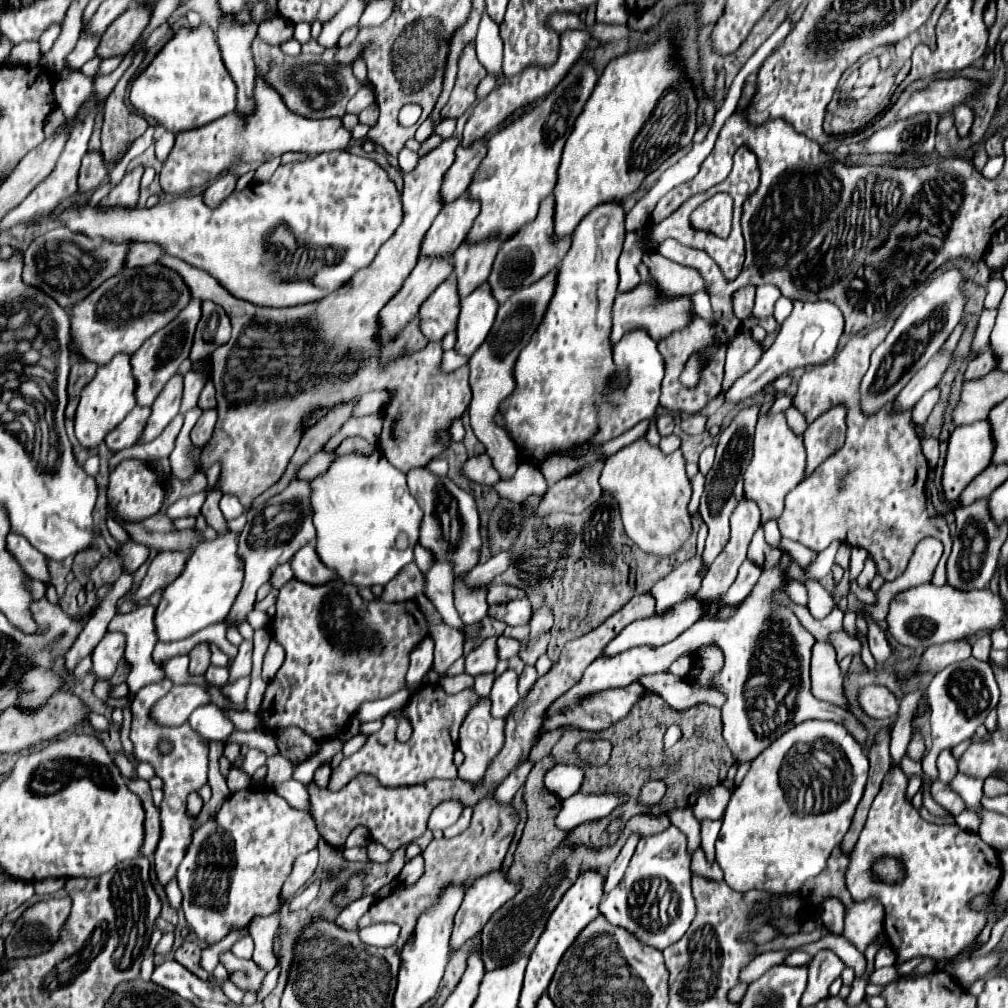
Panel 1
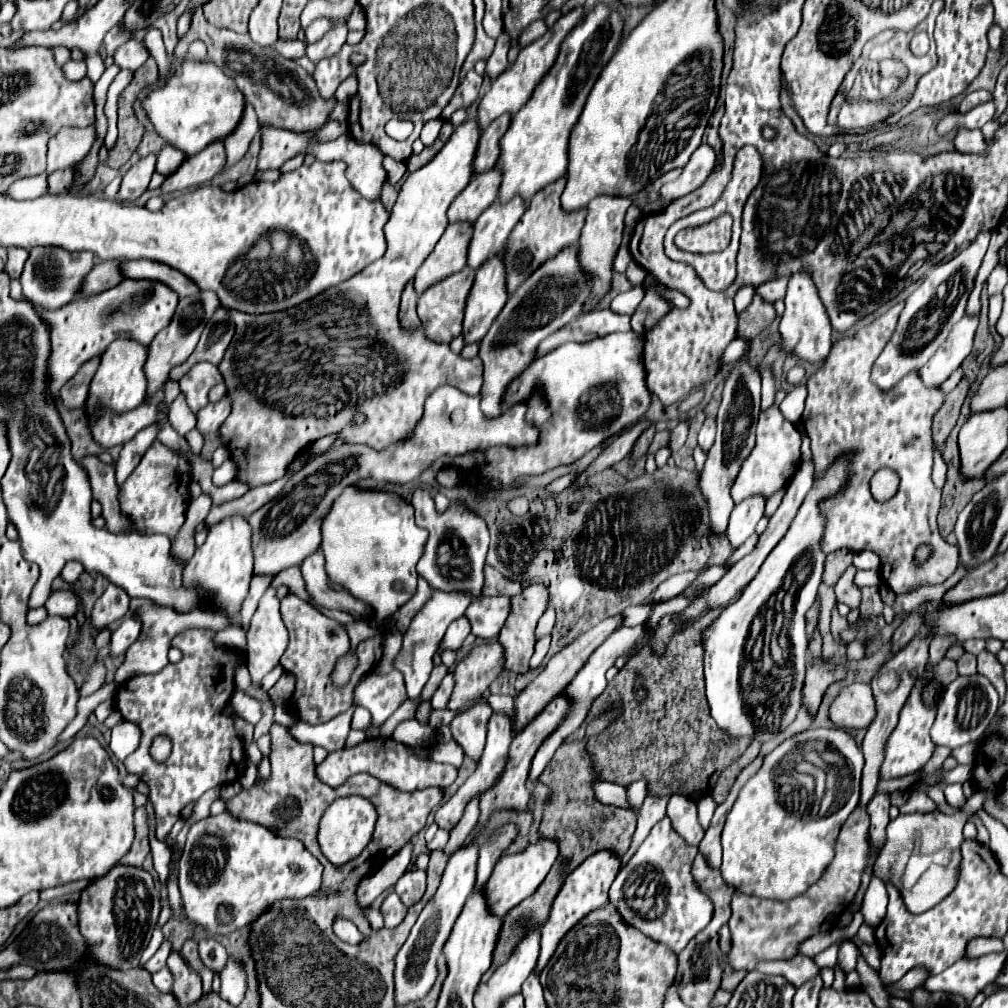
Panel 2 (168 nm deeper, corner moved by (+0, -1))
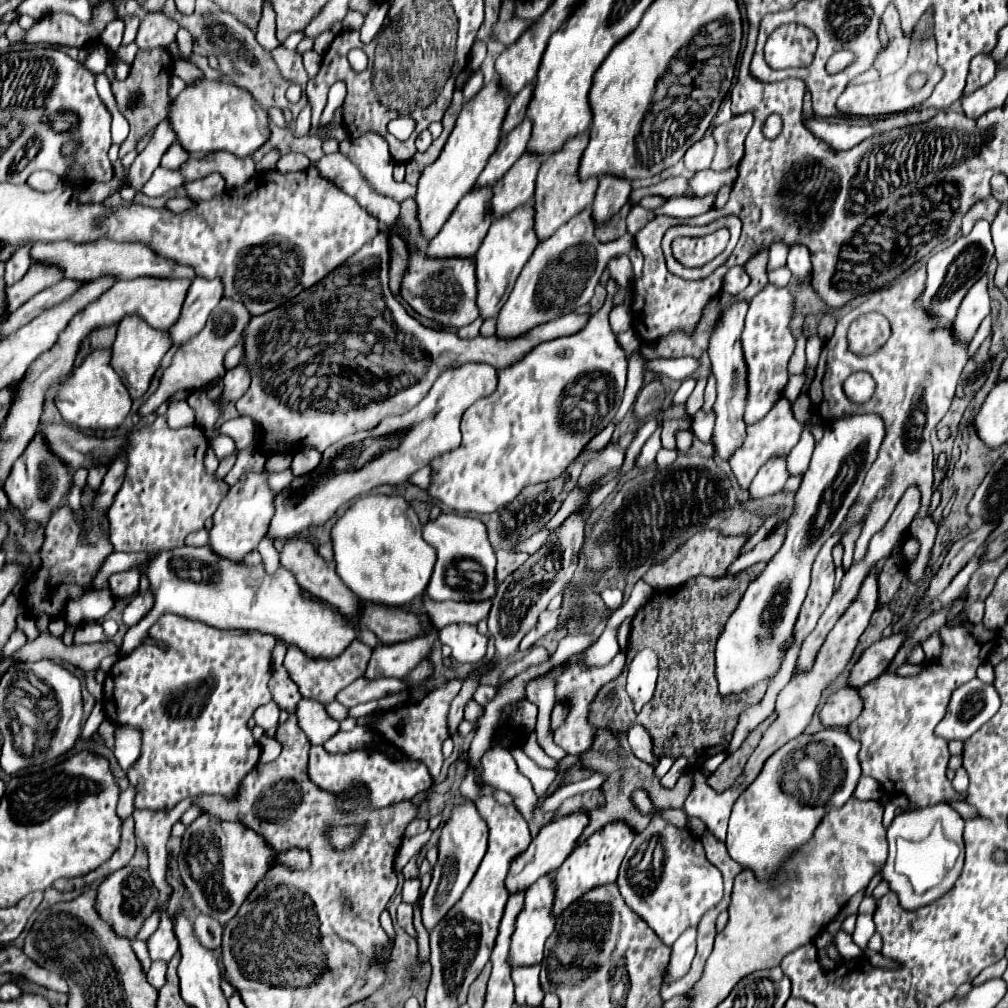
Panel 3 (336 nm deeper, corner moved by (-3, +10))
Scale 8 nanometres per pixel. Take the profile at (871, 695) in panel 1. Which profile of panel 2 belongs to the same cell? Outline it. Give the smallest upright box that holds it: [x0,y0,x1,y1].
[828,683,874,729]

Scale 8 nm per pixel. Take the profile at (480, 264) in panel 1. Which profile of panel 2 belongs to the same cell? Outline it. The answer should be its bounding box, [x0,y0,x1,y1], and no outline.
[468,197,526,269]

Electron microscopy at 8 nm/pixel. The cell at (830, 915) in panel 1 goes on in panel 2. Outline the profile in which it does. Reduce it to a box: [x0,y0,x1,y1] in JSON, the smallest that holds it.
[837,940,858,973]

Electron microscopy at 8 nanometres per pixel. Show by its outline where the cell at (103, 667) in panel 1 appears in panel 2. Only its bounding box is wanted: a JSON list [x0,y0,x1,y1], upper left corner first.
[112,619,140,657]

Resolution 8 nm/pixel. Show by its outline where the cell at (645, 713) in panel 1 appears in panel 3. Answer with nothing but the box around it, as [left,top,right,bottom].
[589,564,765,770]

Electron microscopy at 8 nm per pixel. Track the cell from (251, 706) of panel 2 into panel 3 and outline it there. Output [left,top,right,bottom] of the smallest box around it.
[253,702,281,730]

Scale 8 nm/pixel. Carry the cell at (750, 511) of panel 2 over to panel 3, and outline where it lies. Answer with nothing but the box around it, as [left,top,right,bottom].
[749,458,789,500]

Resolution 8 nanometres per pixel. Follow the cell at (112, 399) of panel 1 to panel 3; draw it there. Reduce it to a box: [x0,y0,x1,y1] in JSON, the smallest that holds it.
[111,316,171,398]

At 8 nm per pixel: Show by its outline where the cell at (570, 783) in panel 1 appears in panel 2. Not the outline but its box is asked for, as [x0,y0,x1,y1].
[594,781,639,813]

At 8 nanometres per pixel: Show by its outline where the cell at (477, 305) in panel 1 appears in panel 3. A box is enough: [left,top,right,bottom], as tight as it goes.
[475,204,539,320]

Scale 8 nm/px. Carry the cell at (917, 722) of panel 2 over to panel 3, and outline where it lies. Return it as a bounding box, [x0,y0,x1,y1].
[849,622,997,808]

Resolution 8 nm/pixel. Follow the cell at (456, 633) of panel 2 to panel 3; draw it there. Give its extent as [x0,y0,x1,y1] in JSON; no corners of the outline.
[439,624,487,664]

